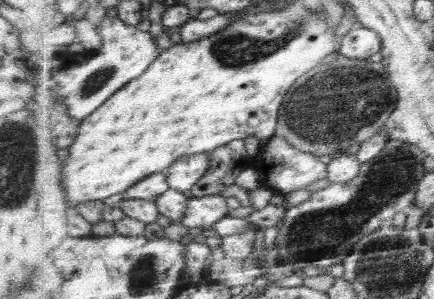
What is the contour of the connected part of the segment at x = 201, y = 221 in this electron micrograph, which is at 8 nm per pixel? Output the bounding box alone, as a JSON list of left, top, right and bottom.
[182,195,228,230]

